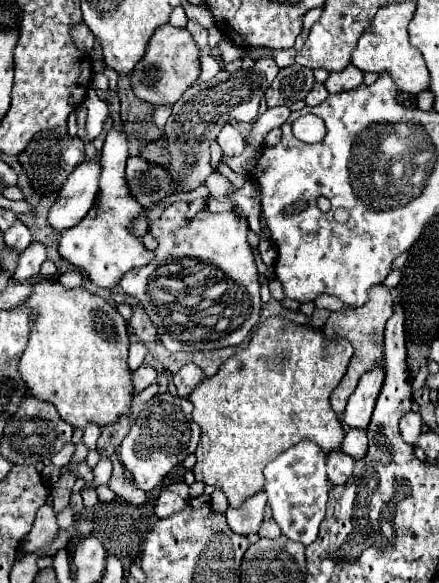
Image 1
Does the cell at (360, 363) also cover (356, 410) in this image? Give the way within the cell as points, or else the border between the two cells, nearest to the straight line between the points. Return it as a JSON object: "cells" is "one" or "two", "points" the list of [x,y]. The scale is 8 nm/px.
{"cells":"two","points":[[342,420],[347,401],[351,393],[357,388],[359,379],[367,371],[370,371],[376,365],[376,362],[382,360]]}

